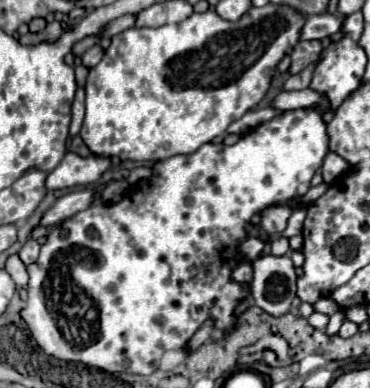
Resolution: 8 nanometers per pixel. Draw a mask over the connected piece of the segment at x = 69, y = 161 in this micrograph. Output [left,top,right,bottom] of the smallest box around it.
[46,152,112,190]

